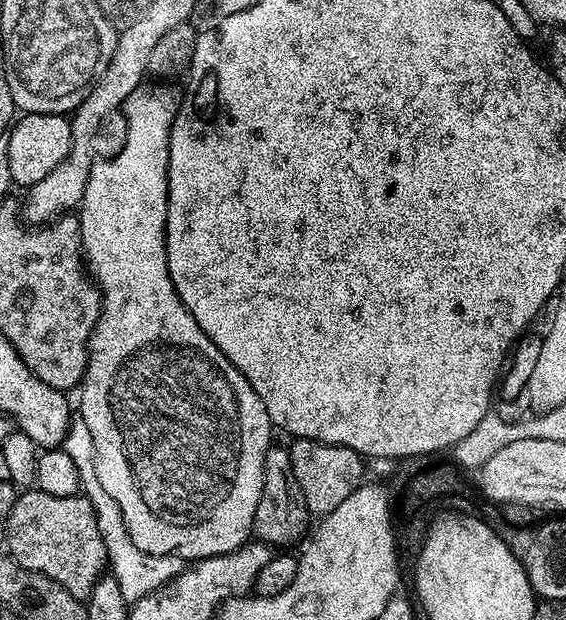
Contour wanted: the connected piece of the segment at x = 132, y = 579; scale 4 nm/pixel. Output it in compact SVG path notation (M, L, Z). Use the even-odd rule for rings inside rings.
M76 418L69 423L62 447L66 454L70 454L70 458L74 458L74 466L78 466L80 492L92 503L98 530L102 534L102 542L106 542L110 575L117 582L121 601L133 602L142 599L146 593L146 587L144 587L146 557L142 550L138 550L138 546L134 546L134 542L130 542L130 534L124 525L118 502L114 502L114 498L110 498L110 494L102 490L102 482L98 482L98 470L94 470L94 438L90 438L90 430L84 420Z

